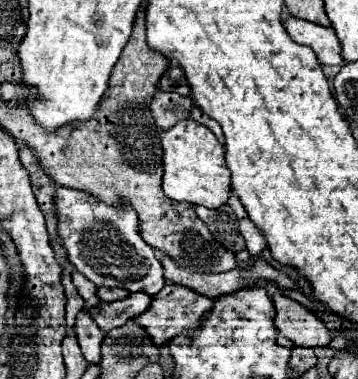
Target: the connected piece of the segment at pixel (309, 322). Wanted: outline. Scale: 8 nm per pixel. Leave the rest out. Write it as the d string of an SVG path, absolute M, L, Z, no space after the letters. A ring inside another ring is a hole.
M276 291L272 299L274 299L274 307L276 307L274 325L294 345L300 345L300 347L320 345L322 347L322 345L330 343L332 335L330 335L328 327L312 311L308 311L294 299L284 297L280 291Z

